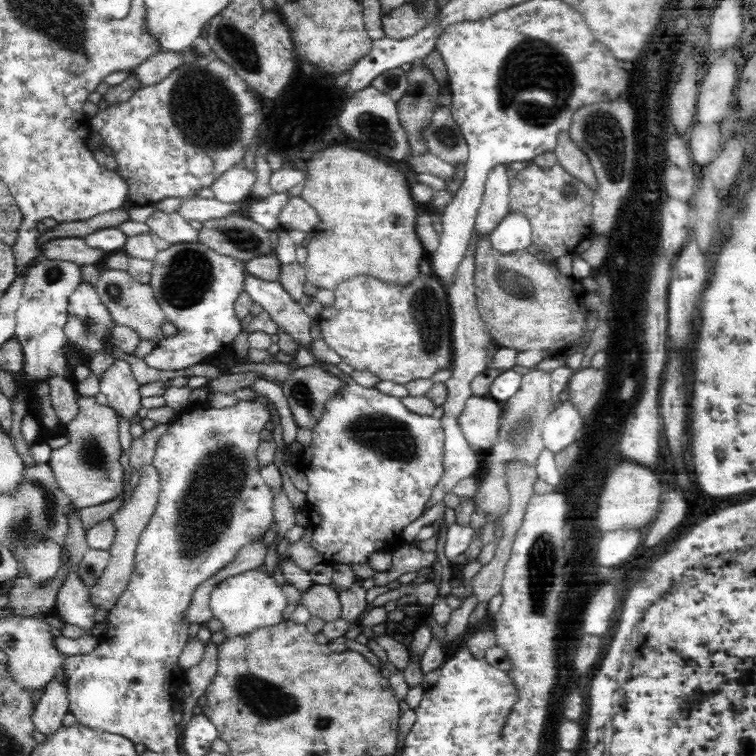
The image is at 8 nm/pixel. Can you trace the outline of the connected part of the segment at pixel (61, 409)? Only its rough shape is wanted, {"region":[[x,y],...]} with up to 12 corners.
{"region":[[48,378],[52,407],[60,430],[76,416],[74,382]]}

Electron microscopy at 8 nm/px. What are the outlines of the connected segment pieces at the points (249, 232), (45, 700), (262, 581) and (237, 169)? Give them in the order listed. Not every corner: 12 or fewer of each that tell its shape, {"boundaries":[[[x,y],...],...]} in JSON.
{"boundaries":[[[242,214],[206,220],[198,240],[244,263],[274,253],[269,231]],[[66,673],[46,683],[33,710],[35,730],[62,726],[69,708]],[[247,570],[210,592],[218,640],[282,622],[288,604],[267,571]],[[243,164],[229,168],[209,188],[223,203],[252,197],[257,173]]]}

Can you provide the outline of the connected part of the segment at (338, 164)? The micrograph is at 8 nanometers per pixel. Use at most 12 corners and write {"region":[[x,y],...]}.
{"region":[[334,146],[306,163],[303,265],[333,291],[405,285],[428,254],[399,169]]}

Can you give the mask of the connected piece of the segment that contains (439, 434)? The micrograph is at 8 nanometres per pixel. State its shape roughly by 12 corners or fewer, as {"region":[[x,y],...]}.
{"region":[[342,381],[297,467],[326,564],[396,542],[443,475],[441,420]]}

